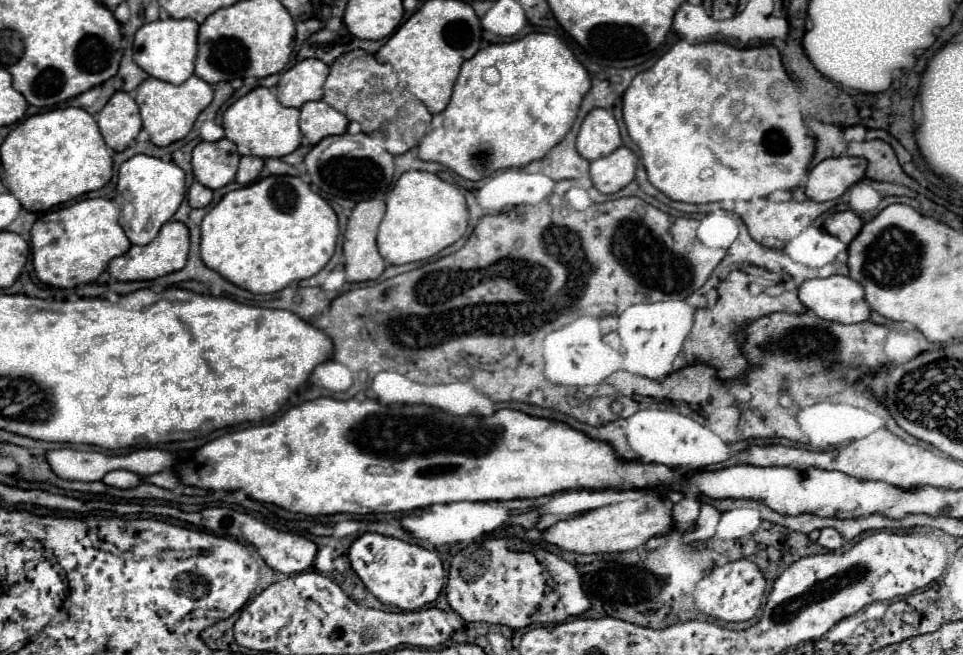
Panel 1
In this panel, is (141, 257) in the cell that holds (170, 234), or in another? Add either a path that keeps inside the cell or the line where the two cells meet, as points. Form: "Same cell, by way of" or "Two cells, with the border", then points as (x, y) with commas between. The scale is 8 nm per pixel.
Same cell, by way of (157, 263)

